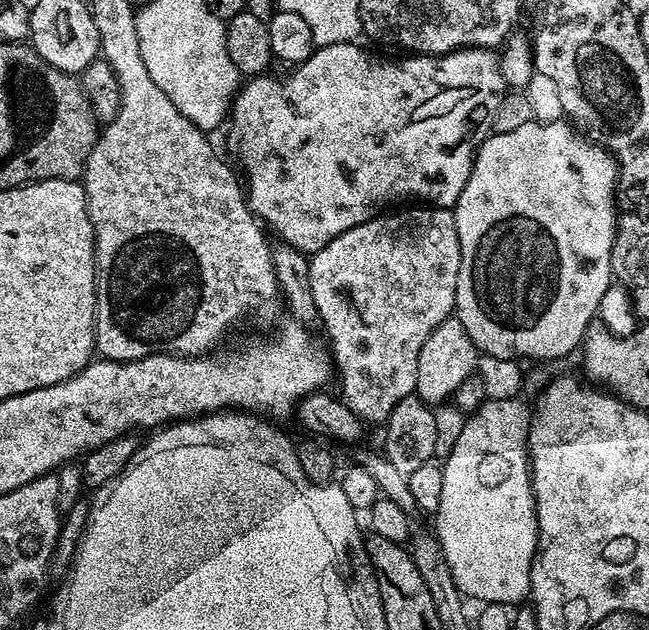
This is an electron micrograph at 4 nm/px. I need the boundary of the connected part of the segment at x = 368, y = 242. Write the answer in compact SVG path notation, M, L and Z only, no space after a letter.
M412 206L405 212L396 212L393 216L381 214L372 219L346 230L334 242L330 242L322 250L311 253L308 262L308 285L310 294L314 298L314 306L319 323L324 323L324 332L332 343L331 359L334 368L340 371L339 395L342 397L348 409L358 417L361 422L368 420L372 424L383 425L388 415L394 410L395 404L407 395L416 391L416 375L418 374L418 354L426 342L426 338L444 320L453 315L456 306L456 287L458 286L458 270L460 269L460 243L458 242L458 230L456 229L456 214L450 208L438 208L435 206Z

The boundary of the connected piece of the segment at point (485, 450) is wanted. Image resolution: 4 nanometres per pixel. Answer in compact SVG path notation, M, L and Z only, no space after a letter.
M518 398L508 399L485 399L478 411L471 413L466 419L462 432L452 452L443 459L442 462L442 494L440 494L440 506L434 513L436 519L436 528L434 535L443 551L447 564L450 566L451 573L454 575L455 586L459 589L461 595L474 598L480 604L498 603L507 606L516 606L525 601L525 598L531 593L531 577L533 556L536 553L537 542L537 510L536 500L533 498L530 457L528 455L528 430L531 424L531 415L529 409Z

